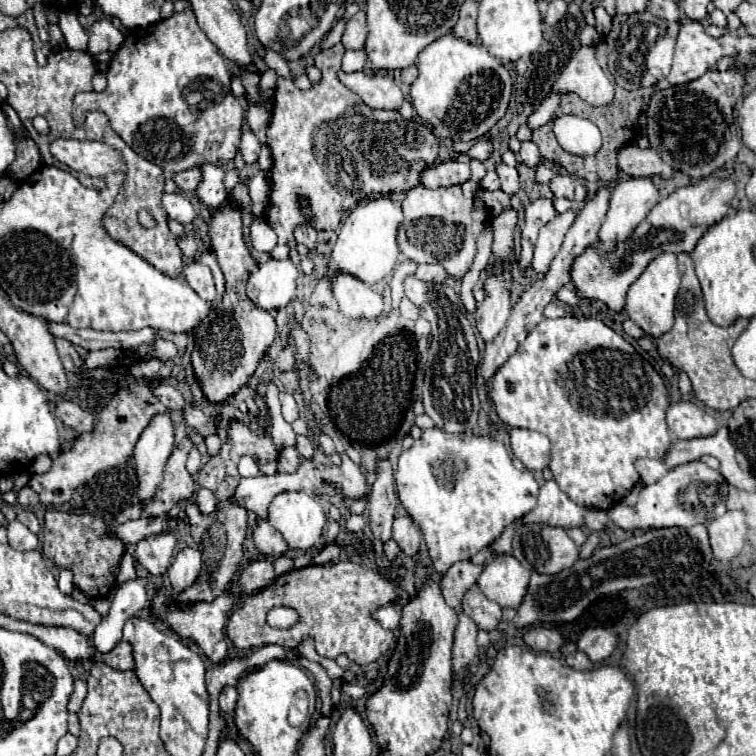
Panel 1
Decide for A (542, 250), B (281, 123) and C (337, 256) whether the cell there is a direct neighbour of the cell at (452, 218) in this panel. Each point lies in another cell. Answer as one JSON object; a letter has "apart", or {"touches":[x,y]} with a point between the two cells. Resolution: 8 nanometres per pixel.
{"A":"apart","B":{"touches":[409,189]},"C":{"touches":[398,226]}}

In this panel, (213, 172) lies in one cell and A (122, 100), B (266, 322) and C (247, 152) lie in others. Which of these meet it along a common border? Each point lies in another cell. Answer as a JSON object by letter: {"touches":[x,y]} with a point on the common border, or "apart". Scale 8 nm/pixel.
{"A":{"touches":[211,164]},"B":{"touches":[220,206]},"C":"apart"}

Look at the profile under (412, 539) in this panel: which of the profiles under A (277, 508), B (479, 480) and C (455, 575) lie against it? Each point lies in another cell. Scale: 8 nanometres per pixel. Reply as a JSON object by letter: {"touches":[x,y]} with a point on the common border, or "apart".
{"A":"apart","B":{"touches":[419,528]},"C":"apart"}

